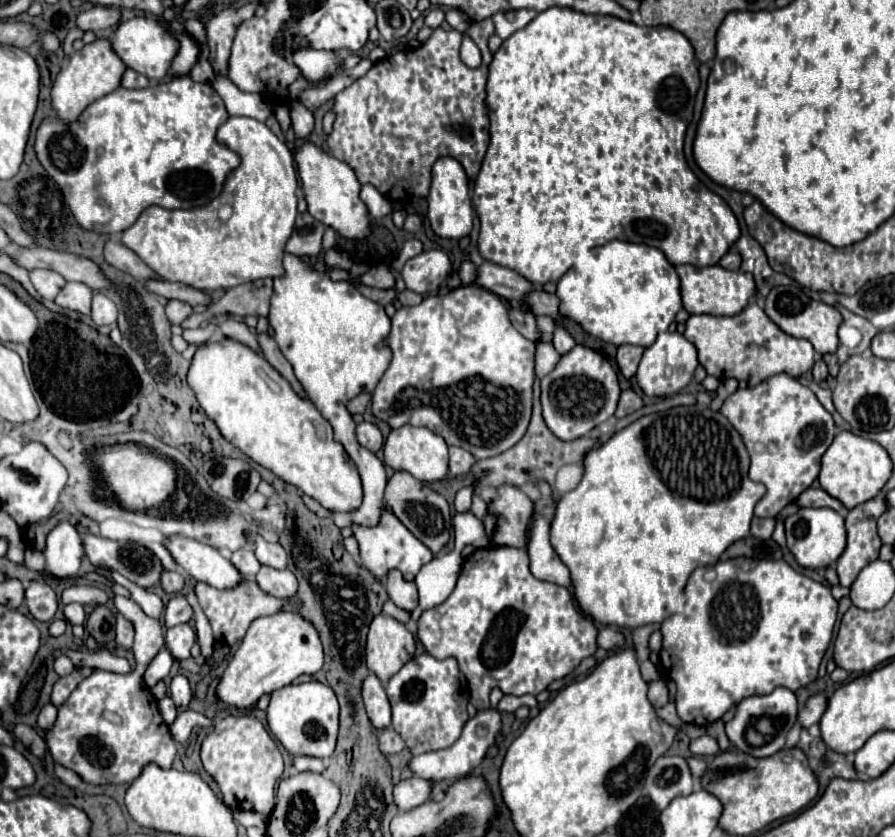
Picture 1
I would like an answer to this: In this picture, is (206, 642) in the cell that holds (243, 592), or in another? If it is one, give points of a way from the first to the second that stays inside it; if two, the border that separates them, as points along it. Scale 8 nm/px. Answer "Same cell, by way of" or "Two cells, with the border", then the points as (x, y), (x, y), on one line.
Two cells, with the border (192, 587), (197, 595), (199, 606), (203, 609), (209, 624), (211, 624), (211, 628), (213, 628), (213, 636), (215, 636), (216, 643)

